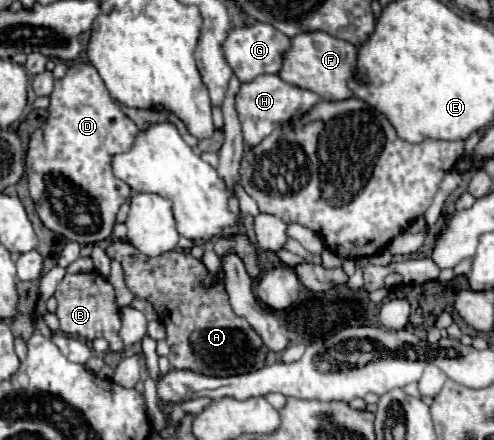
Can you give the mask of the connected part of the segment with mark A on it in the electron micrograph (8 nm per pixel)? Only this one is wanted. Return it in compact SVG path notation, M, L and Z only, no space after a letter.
M114 242L106 248L110 258L122 262L126 286L134 296L148 300L162 324L166 326L170 344L168 360L172 368L202 372L204 376L236 376L264 368L266 344L252 330L252 326L236 316L228 304L228 294L224 290L224 274L212 278L204 264L184 252L164 252L156 258L144 256L130 242Z

